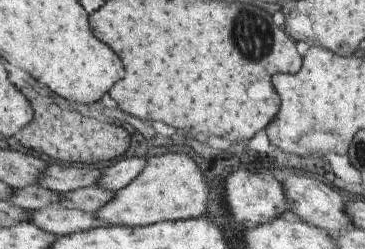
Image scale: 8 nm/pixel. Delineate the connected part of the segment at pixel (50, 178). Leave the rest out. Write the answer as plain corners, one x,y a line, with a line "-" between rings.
49,164
41,172
37,185
42,186
61,195
83,187
95,187
101,171
95,166
61,166
61,164

